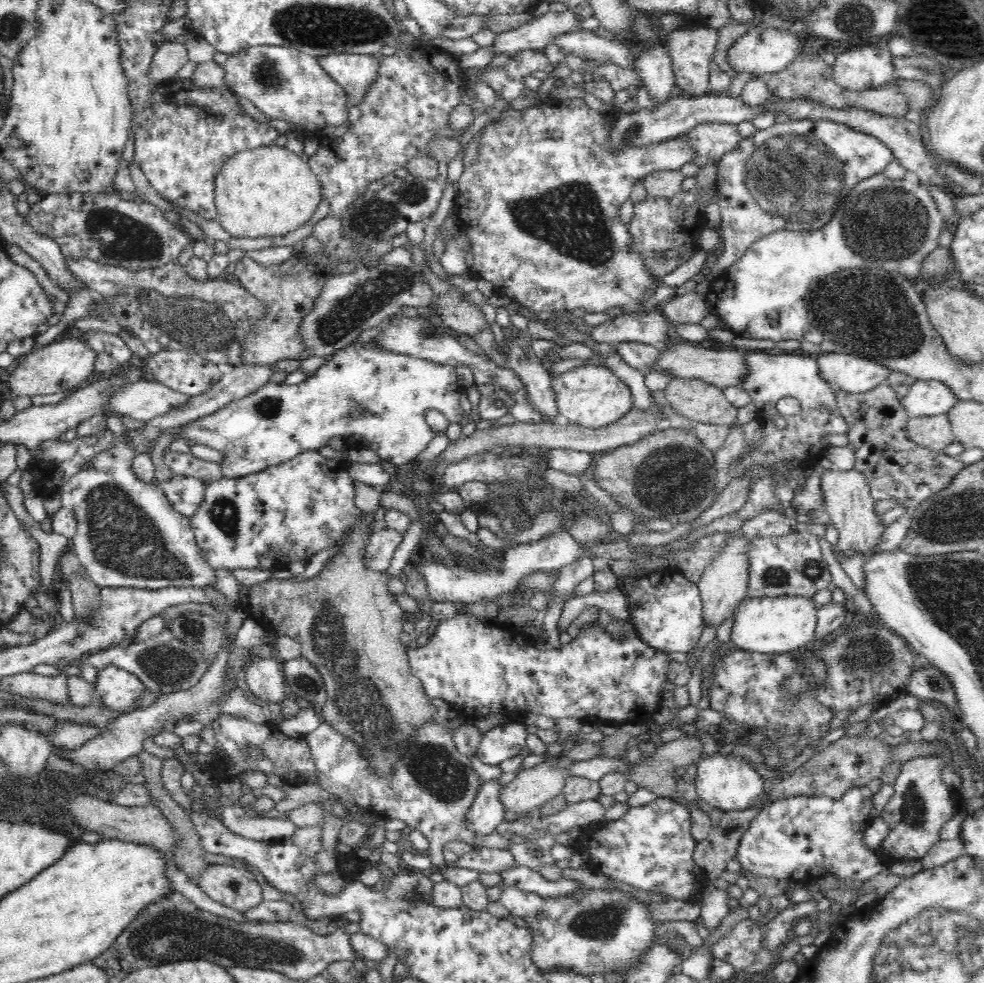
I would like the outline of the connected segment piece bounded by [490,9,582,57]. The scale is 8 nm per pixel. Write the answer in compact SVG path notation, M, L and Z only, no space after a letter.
M569 9L565 12L548 10L544 14L535 13L529 23L518 28L497 33L490 48L495 51L495 56L505 54L511 57L526 50L543 50L560 34L578 31L582 31L582 25L576 12Z

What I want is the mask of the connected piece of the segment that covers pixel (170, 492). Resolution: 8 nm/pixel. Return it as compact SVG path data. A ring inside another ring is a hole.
M175 476L159 484L165 492L172 508L192 518L193 514L200 508L207 483L193 476Z

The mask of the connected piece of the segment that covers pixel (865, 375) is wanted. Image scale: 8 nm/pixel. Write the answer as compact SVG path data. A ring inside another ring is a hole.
M829 352L816 356L819 374L838 390L866 393L887 381L890 369L850 353Z

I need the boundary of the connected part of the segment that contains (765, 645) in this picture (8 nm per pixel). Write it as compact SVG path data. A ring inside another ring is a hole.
M782 595L752 597L734 614L731 640L736 648L752 653L792 653L808 646L816 632L817 608L812 597Z

